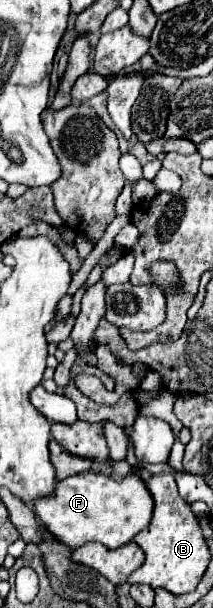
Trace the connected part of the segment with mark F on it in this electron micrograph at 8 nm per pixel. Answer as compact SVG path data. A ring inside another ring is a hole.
M77 473L57 483L57 495L53 495L53 499L39 499L35 513L51 535L73 549L87 541L99 541L109 549L117 549L133 541L133 537L151 523L153 505L145 481L135 473L119 481L103 473L95 473L93 479L85 473Z

